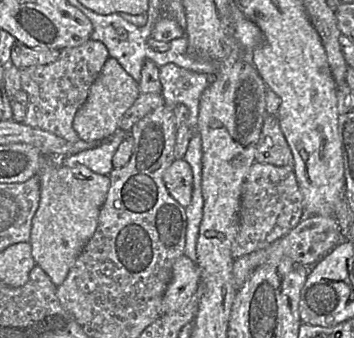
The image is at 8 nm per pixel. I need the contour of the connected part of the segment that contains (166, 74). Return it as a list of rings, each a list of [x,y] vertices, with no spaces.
[[[167,63],[159,68],[159,79],[165,105],[169,107],[185,105],[189,111],[189,124],[196,126],[200,97],[213,80],[213,75],[190,71],[174,63]]]

